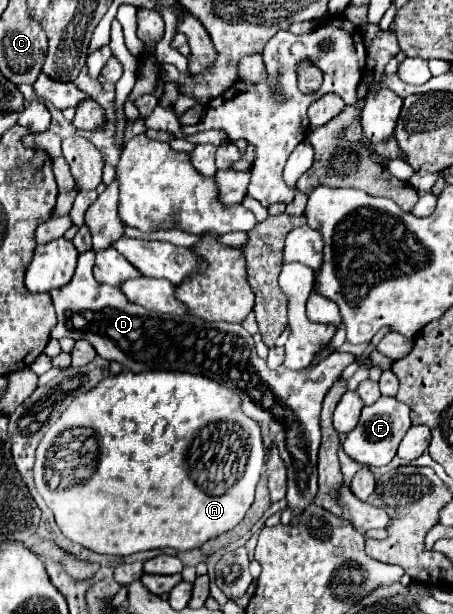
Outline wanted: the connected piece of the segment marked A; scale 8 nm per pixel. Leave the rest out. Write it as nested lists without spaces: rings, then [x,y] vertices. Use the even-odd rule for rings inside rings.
[[[124,370],[118,376],[104,378],[90,392],[80,394],[68,406],[62,418],[48,430],[48,434],[44,434],[36,450],[34,482],[40,496],[46,500],[48,508],[54,512],[56,524],[62,530],[62,534],[84,548],[90,548],[98,554],[116,554],[116,556],[128,556],[134,552],[154,550],[154,548],[174,548],[180,552],[188,552],[188,550],[200,548],[206,540],[232,530],[244,518],[244,514],[254,502],[254,488],[260,480],[264,462],[266,462],[266,448],[262,442],[260,424],[248,418],[240,410],[240,396],[232,394],[226,386],[212,382],[210,378],[188,374],[188,372],[146,370],[146,372],[134,374],[130,370]]]

